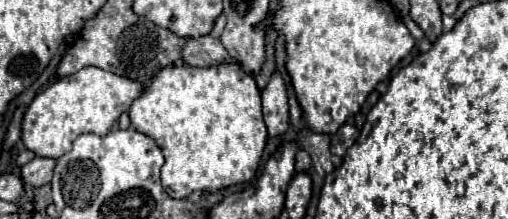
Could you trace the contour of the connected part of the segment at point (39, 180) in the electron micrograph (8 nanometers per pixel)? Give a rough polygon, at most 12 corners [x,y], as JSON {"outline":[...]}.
{"outline":[[33,158],[21,168],[31,188],[51,182],[55,160]]}

